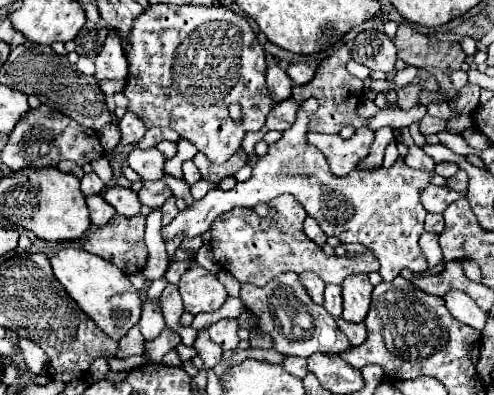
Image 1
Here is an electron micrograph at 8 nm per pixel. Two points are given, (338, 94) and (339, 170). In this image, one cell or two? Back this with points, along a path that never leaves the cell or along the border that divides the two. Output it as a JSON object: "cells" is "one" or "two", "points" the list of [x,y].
{"cells":"two","points":[[309,133],[313,132],[329,135],[340,134]]}

